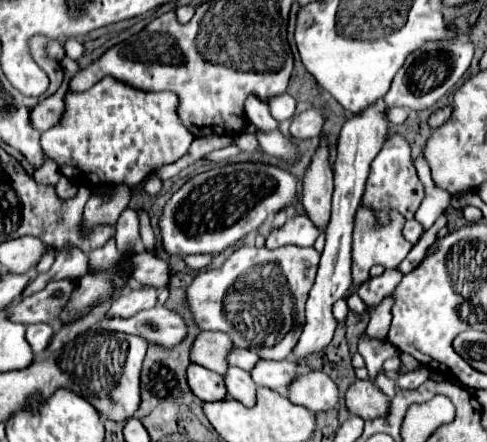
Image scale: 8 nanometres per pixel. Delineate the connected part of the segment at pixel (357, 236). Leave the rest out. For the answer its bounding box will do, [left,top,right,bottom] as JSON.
[352,207,412,287]

